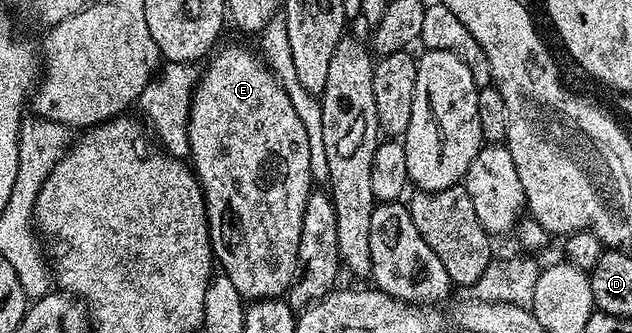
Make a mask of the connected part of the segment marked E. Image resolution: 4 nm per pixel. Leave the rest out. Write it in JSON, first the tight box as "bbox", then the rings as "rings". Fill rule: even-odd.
{"bbox":[188,46,314,301],"rings":[[[220,46],[211,53],[210,59],[204,66],[204,72],[202,68],[196,82],[196,88],[192,92],[192,105],[188,111],[188,148],[190,153],[192,152],[190,167],[195,172],[196,180],[204,192],[204,205],[208,215],[208,237],[212,243],[212,255],[219,271],[228,276],[230,282],[234,282],[234,290],[238,290],[238,294],[245,301],[274,300],[283,297],[291,288],[293,280],[296,279],[300,262],[298,242],[302,238],[302,214],[306,210],[309,194],[314,191],[314,177],[310,170],[309,139],[301,119],[294,111],[293,103],[287,97],[286,90],[279,84],[278,78],[255,51],[252,53],[248,48],[223,48]]]}

